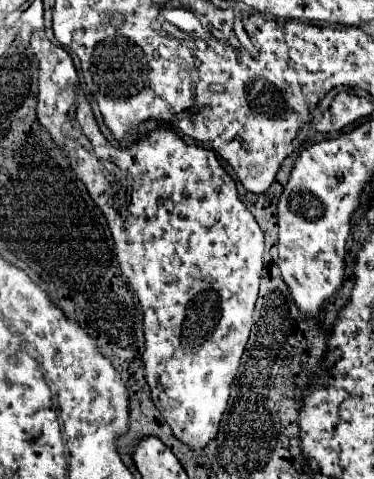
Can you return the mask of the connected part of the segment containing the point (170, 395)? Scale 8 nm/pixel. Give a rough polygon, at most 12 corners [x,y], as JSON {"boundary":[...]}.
{"boundary":[[42,17],[38,121],[102,209],[180,441],[218,433],[262,229],[214,151],[112,147]]}

